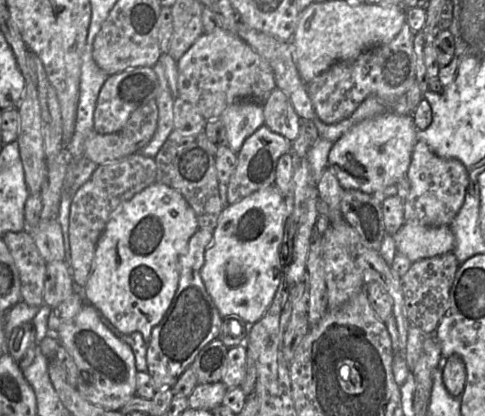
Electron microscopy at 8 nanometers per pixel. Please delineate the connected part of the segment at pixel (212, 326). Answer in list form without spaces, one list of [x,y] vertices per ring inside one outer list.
[[[198,228],[189,239],[187,249],[180,257],[179,283],[173,300],[162,320],[152,329],[146,360],[156,390],[172,388],[199,351],[219,336],[223,318],[201,277],[205,252],[212,239],[213,231],[204,228]]]

